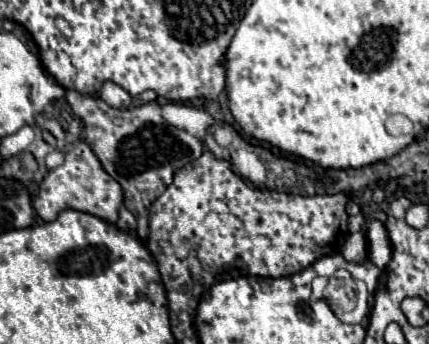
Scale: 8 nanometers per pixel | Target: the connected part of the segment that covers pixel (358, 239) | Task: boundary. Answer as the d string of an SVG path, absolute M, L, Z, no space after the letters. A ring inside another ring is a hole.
M365 231L351 233L347 237L341 253L351 263L363 263L367 259L367 235L365 235Z

